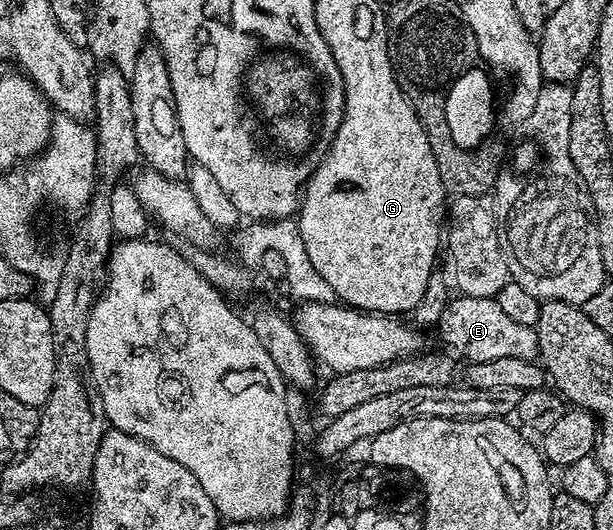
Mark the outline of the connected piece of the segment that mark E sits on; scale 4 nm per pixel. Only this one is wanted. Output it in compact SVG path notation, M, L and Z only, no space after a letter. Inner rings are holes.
M460 295L449 298L438 324L440 339L449 352L458 354L468 363L498 361L498 357L518 357L535 360L540 354L535 327L518 325L518 321L506 317L495 299Z

